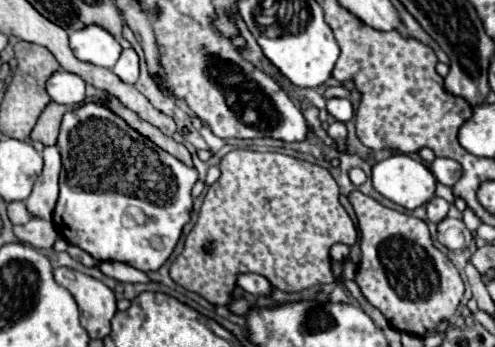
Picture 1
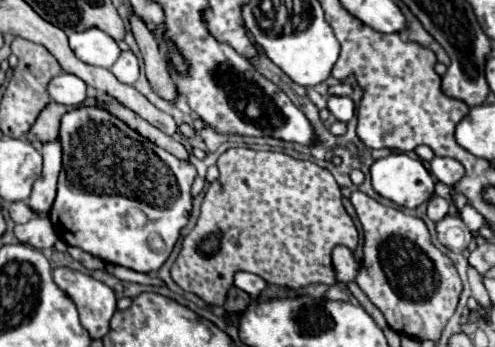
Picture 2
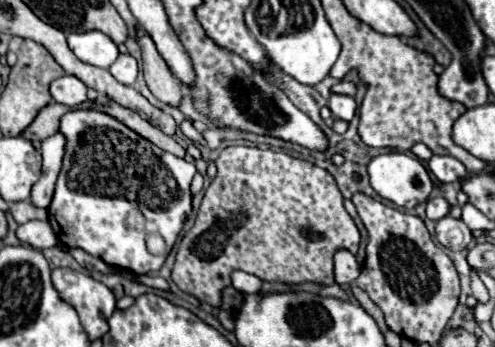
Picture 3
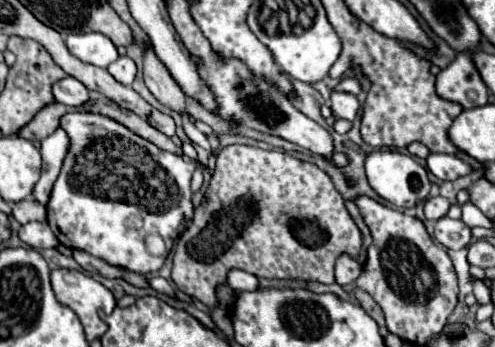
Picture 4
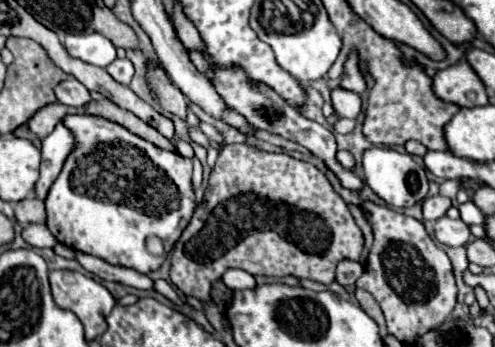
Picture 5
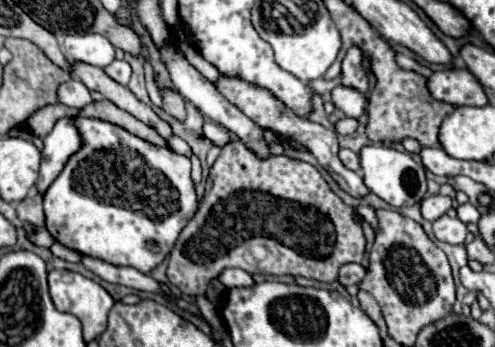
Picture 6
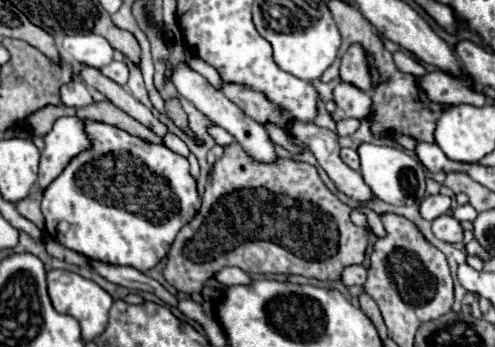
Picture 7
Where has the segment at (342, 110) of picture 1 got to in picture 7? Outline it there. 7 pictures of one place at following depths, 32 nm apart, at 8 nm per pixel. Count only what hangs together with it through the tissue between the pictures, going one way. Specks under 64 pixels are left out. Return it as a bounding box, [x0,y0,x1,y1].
[334,82,372,118]

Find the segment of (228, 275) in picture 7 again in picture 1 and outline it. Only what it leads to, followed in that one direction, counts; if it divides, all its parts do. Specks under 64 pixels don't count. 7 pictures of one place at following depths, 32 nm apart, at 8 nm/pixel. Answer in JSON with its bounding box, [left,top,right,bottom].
[238,274,274,296]

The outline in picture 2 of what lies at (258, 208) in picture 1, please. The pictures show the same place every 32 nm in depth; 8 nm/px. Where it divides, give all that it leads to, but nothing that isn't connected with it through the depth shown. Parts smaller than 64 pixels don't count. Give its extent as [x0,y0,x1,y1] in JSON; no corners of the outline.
[172,148,358,306]

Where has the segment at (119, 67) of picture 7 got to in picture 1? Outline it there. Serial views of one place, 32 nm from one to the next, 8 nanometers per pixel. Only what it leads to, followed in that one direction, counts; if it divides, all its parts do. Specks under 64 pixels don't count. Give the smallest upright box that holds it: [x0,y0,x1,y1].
[112,48,138,84]

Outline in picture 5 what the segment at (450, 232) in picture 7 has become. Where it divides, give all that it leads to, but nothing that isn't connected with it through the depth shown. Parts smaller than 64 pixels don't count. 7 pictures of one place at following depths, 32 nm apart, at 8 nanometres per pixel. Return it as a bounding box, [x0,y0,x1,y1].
[434,216,470,248]

